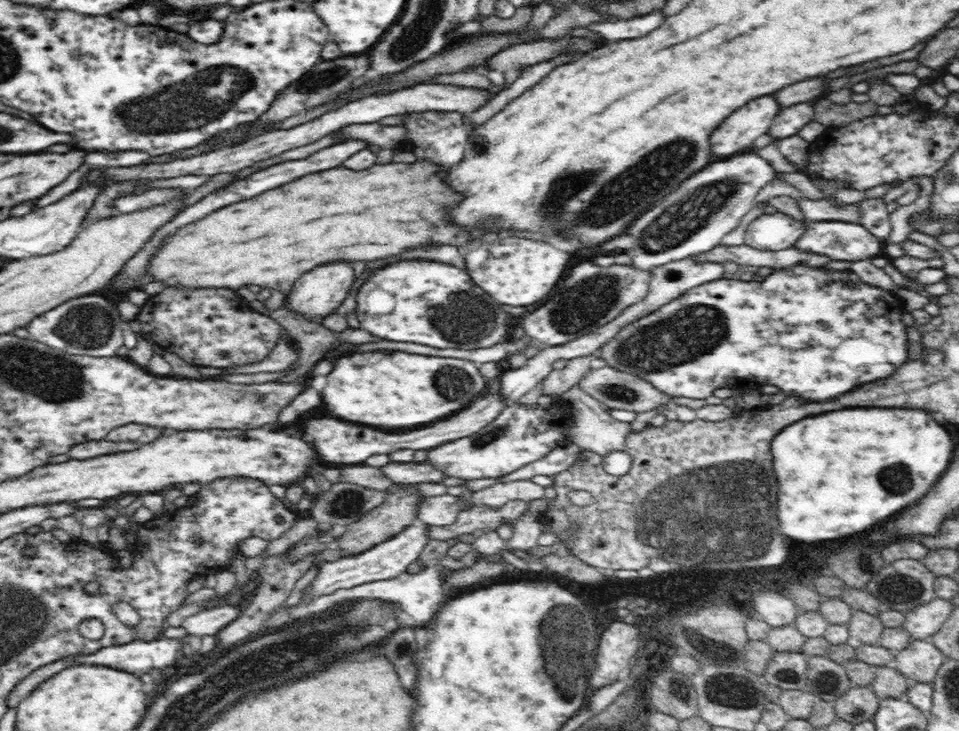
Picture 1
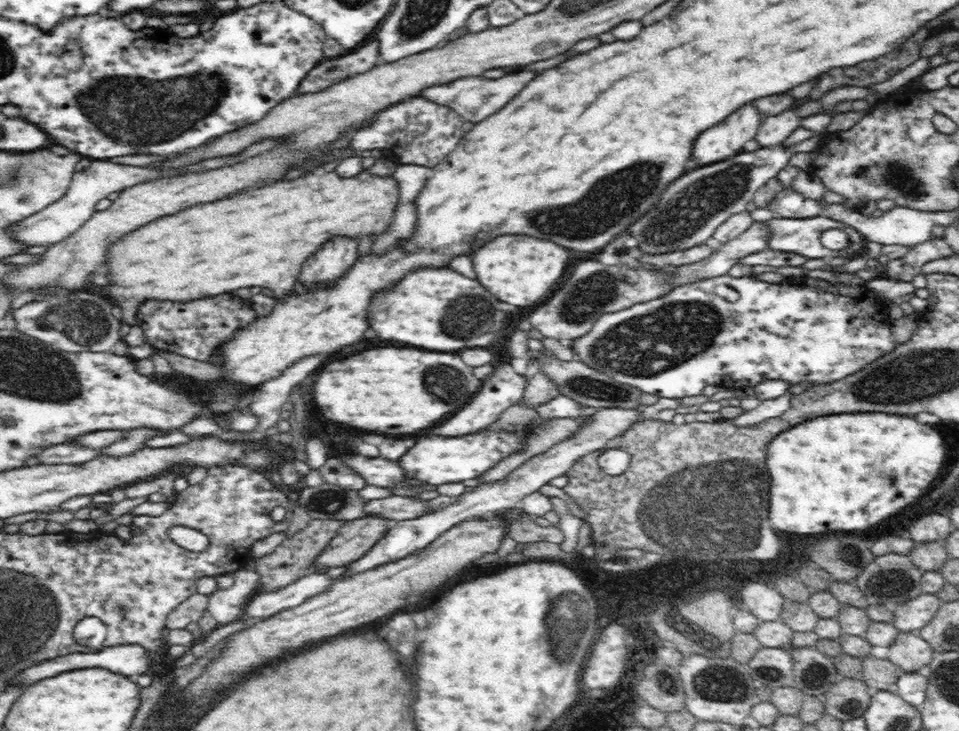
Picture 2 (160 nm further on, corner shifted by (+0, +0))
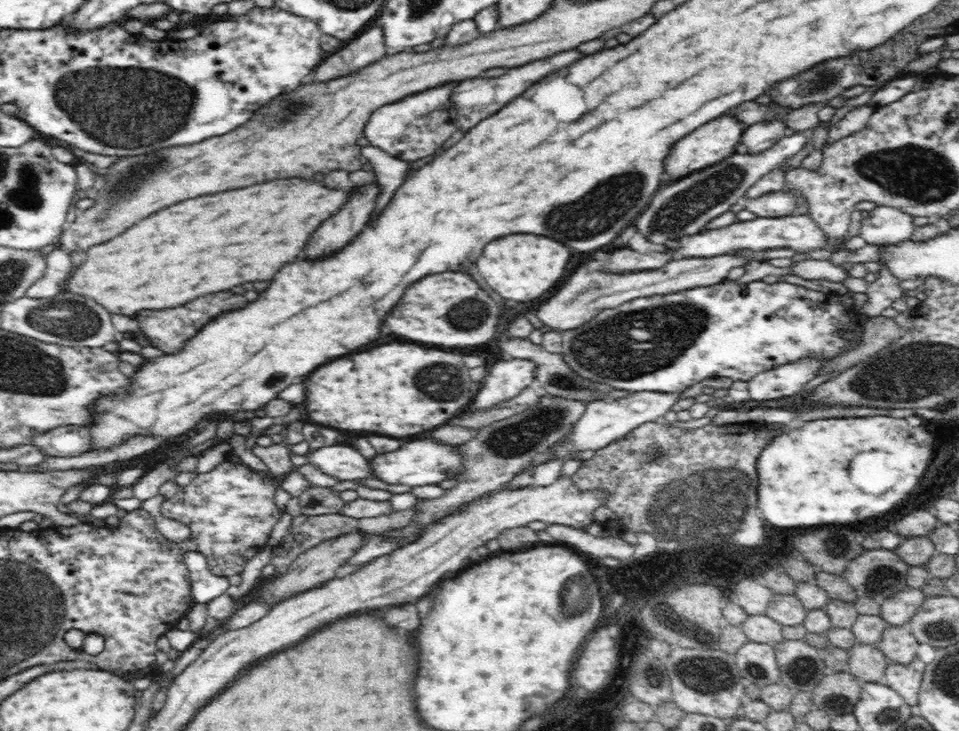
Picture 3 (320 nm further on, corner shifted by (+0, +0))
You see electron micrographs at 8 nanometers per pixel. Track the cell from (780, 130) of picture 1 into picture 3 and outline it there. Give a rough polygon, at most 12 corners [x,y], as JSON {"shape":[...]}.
{"shape":[[760,122],[744,132],[743,146],[756,156],[795,131],[784,122]]}

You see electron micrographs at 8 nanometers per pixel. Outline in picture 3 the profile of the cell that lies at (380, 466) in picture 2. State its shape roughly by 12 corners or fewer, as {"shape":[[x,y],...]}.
{"shape":[[350,446],[308,449],[306,462],[339,481],[372,478]]}

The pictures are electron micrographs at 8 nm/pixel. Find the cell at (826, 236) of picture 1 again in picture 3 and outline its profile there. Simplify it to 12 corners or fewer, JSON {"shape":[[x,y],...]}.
{"shape":[[808,215],[756,217],[682,236],[674,258],[822,248]]}

